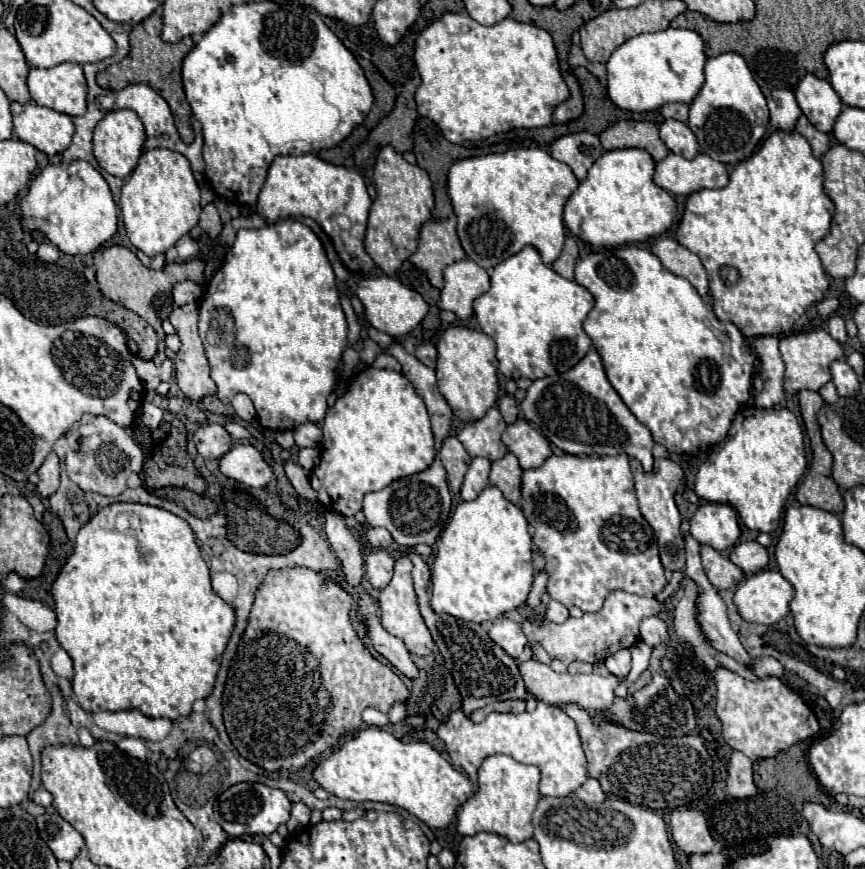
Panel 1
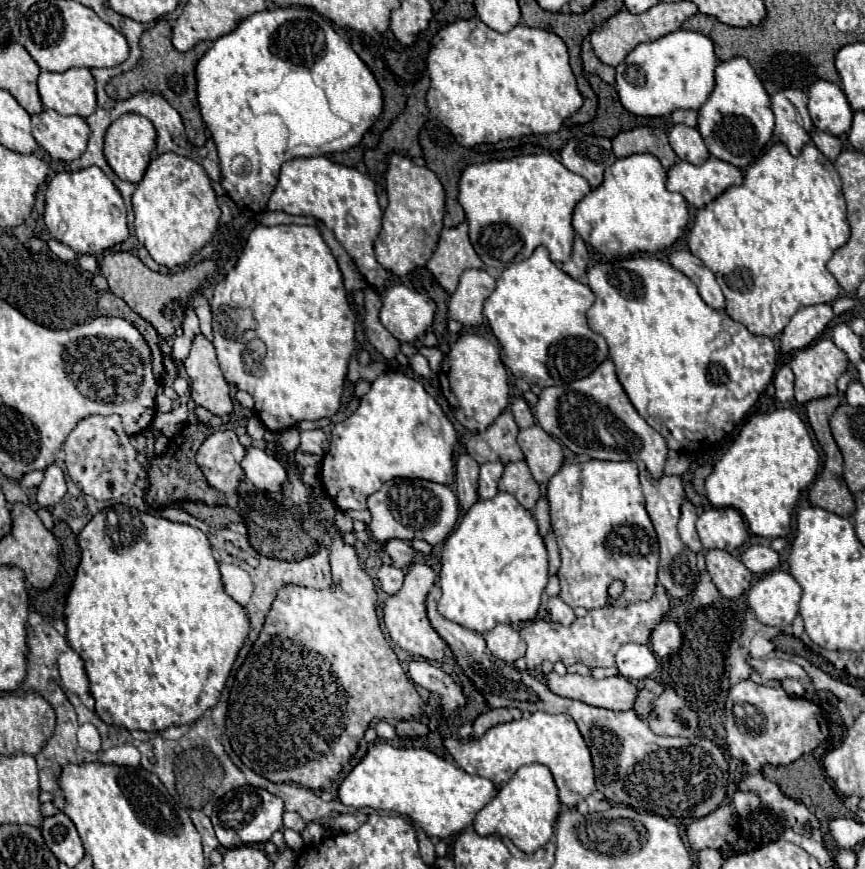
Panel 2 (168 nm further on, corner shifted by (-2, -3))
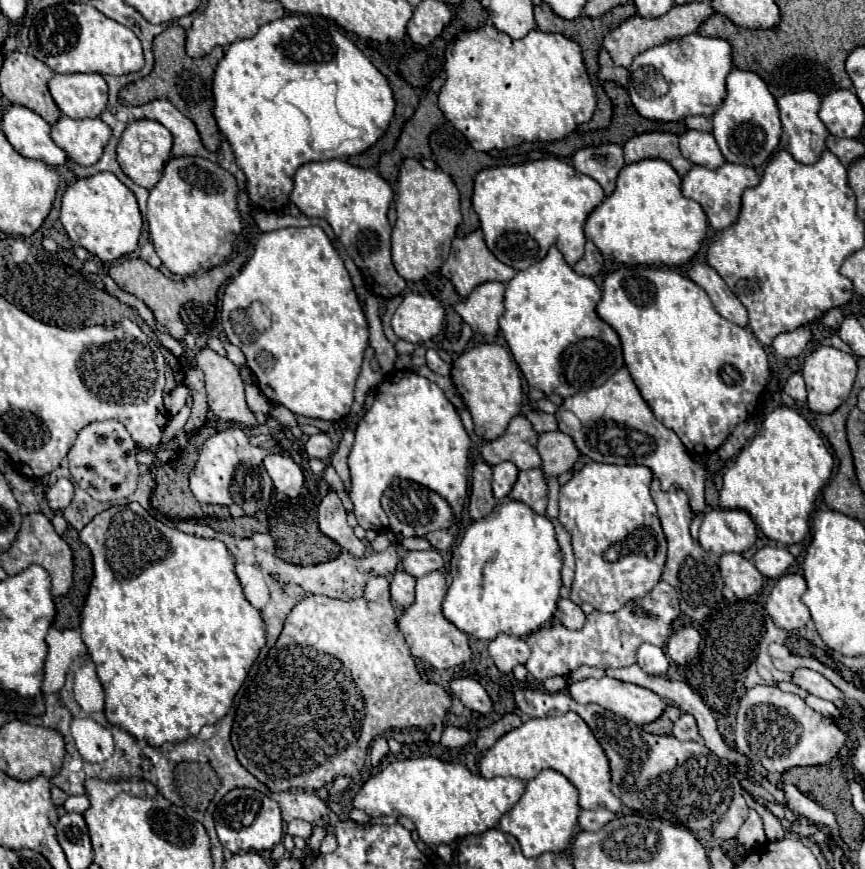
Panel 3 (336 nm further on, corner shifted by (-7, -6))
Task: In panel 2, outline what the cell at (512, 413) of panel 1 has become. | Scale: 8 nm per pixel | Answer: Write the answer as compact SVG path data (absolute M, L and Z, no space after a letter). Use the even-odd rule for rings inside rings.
M517 399L513 405L511 405L511 411L515 415L515 421L521 429L527 429L531 425L535 425L535 417L533 417L533 409L527 405L525 399Z

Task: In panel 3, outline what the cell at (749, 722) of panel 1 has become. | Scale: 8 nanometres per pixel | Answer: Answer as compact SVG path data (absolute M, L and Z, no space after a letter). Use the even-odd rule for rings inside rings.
M752 686L746 690L746 694L740 698L734 736L736 736L736 750L740 754L748 756L752 762L762 764L768 772L778 772L778 774L782 774L794 766L826 764L838 756L838 750L846 742L846 734L830 718L826 718L820 712L806 706L800 696L786 694L776 686Z

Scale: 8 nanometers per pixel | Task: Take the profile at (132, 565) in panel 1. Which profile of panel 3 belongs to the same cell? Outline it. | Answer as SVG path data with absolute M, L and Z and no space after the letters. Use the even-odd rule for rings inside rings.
M130 502L126 506L112 506L100 512L88 526L82 528L80 540L90 548L94 558L94 578L88 588L88 596L82 608L80 636L88 648L88 654L96 666L96 674L106 694L106 718L112 726L126 730L136 740L146 740L150 746L162 746L164 742L182 742L190 736L198 736L200 728L206 724L216 724L232 706L234 694L240 690L242 682L248 676L250 666L254 664L260 648L266 644L264 622L260 612L244 598L240 582L234 574L234 562L230 552L220 540L206 540L198 536L184 534L176 528L170 528L156 518L152 518L138 502Z

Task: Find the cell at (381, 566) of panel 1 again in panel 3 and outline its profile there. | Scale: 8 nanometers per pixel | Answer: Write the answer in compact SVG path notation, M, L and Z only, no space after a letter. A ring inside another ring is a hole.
M404 570L394 572L392 578L390 578L390 596L392 596L392 600L398 602L402 608L412 604L412 600L414 600L414 584L416 584L414 576L406 574Z

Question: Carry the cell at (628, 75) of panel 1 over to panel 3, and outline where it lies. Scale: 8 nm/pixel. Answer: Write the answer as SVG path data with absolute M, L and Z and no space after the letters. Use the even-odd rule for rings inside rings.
M688 34L678 40L660 44L656 48L650 48L642 54L638 54L630 66L630 80L632 80L632 90L630 100L634 108L638 110L640 116L650 118L650 120L662 120L662 122L676 122L684 116L712 116L716 108L724 102L726 96L726 76L732 70L732 56L730 56L730 44L722 38L710 38L710 36L700 36L700 34Z

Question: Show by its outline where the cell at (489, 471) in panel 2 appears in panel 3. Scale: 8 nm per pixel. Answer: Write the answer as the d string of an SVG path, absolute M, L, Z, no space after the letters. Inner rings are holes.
M500 462L492 466L492 490L498 502L508 496L512 484L516 482L516 474L518 474L518 468L512 462Z

